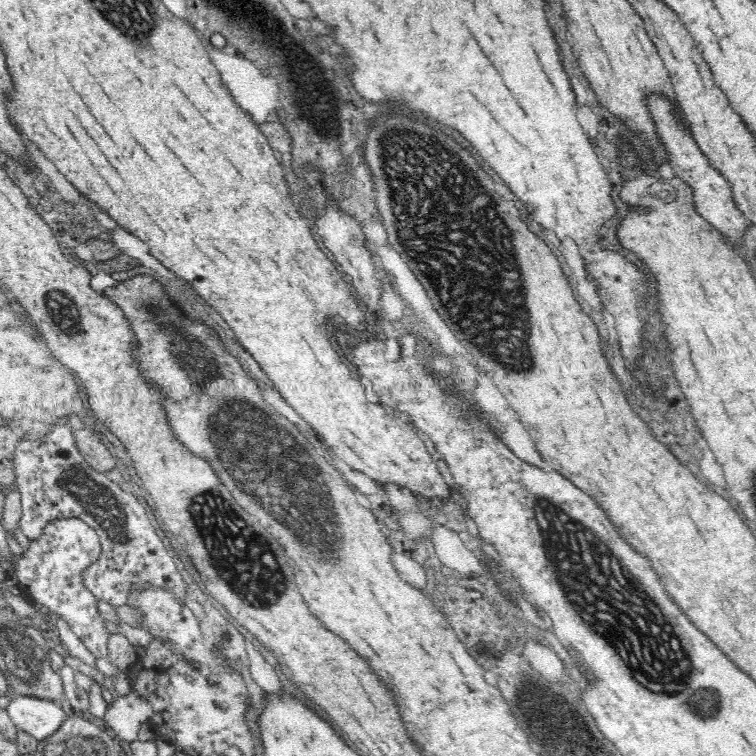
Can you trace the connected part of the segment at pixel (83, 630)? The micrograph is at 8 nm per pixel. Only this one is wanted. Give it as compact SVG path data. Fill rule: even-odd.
M58 518L48 523L38 540L30 540L30 547L22 556L15 556L14 576L23 596L39 604L50 616L40 624L40 631L53 627L53 617L61 617L80 638L90 653L100 660L108 659L107 641L110 635L104 628L105 621L98 613L97 598L84 586L81 572L101 553L99 534L78 518Z

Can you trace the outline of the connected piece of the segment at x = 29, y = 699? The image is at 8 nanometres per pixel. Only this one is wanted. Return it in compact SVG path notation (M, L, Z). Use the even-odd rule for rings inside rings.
M13 696L7 713L19 730L40 742L54 734L67 717L56 702L32 696Z

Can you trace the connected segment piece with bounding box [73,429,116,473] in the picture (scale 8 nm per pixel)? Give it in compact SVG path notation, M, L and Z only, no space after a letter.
M82 429L74 431L73 435L76 439L78 450L92 468L103 473L115 468L116 459L106 449L97 432L90 429Z

